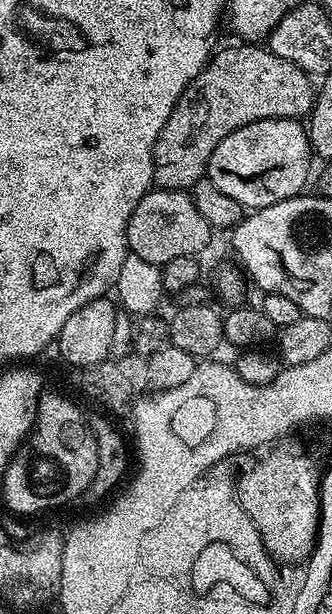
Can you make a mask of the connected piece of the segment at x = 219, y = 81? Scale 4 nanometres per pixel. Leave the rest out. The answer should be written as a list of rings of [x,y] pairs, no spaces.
[[[239,45],[228,46],[225,50],[218,51],[217,54],[215,51],[202,68],[200,75],[184,89],[184,97],[174,108],[174,112],[170,112],[170,120],[166,120],[166,128],[162,128],[154,152],[152,181],[159,189],[188,190],[191,188],[198,179],[207,175],[208,161],[214,148],[218,148],[218,144],[222,144],[222,140],[226,140],[226,136],[230,136],[230,132],[234,132],[246,124],[254,124],[258,120],[267,118],[300,120],[311,115],[314,82],[307,72],[298,68],[298,64],[294,64],[290,60],[282,60],[275,52],[263,45]]]

